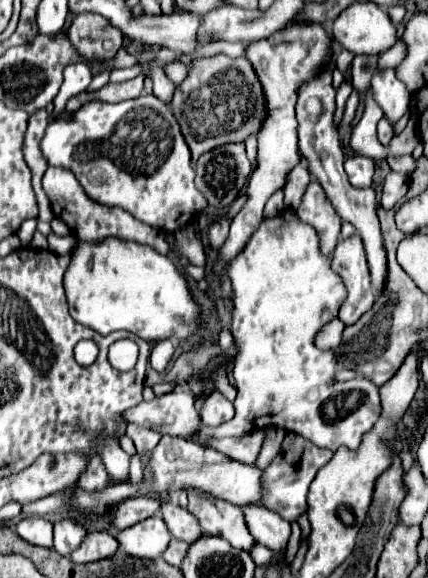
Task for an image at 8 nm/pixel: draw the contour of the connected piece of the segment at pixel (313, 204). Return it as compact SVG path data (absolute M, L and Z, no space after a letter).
M311 178L301 204L297 208L297 214L303 222L315 226L315 230L321 236L321 252L331 254L337 246L337 238L341 232L341 218L337 216L337 210L329 202L325 190L317 182L317 178Z

